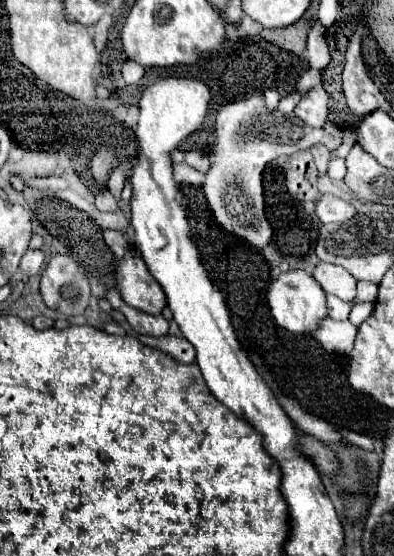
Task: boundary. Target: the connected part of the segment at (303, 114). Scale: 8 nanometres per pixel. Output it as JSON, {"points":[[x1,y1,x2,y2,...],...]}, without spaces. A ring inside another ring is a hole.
{"points":[[317,85,315,89,311,89,311,93,303,97,295,107,295,115,311,127,323,127,323,123,327,121,327,113,329,113,327,93,323,85]]}

